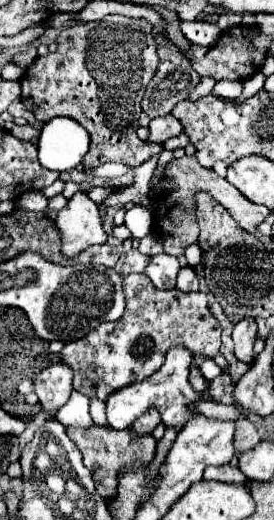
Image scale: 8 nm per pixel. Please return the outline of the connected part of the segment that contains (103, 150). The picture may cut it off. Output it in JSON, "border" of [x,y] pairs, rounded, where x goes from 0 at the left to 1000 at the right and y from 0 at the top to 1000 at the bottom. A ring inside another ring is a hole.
{"border":[[[387,31],[358,42],[234,54],[204,81],[204,100],[146,108],[73,154],[80,200],[146,235],[175,235],[190,223],[248,223],[321,250],[336,273],[299,308],[307,323],[350,323],[380,312],[511,319],[547,300],[577,300],[591,285],[511,269],[496,258],[518,219],[511,196],[584,119],[547,42],[526,35]]]}

